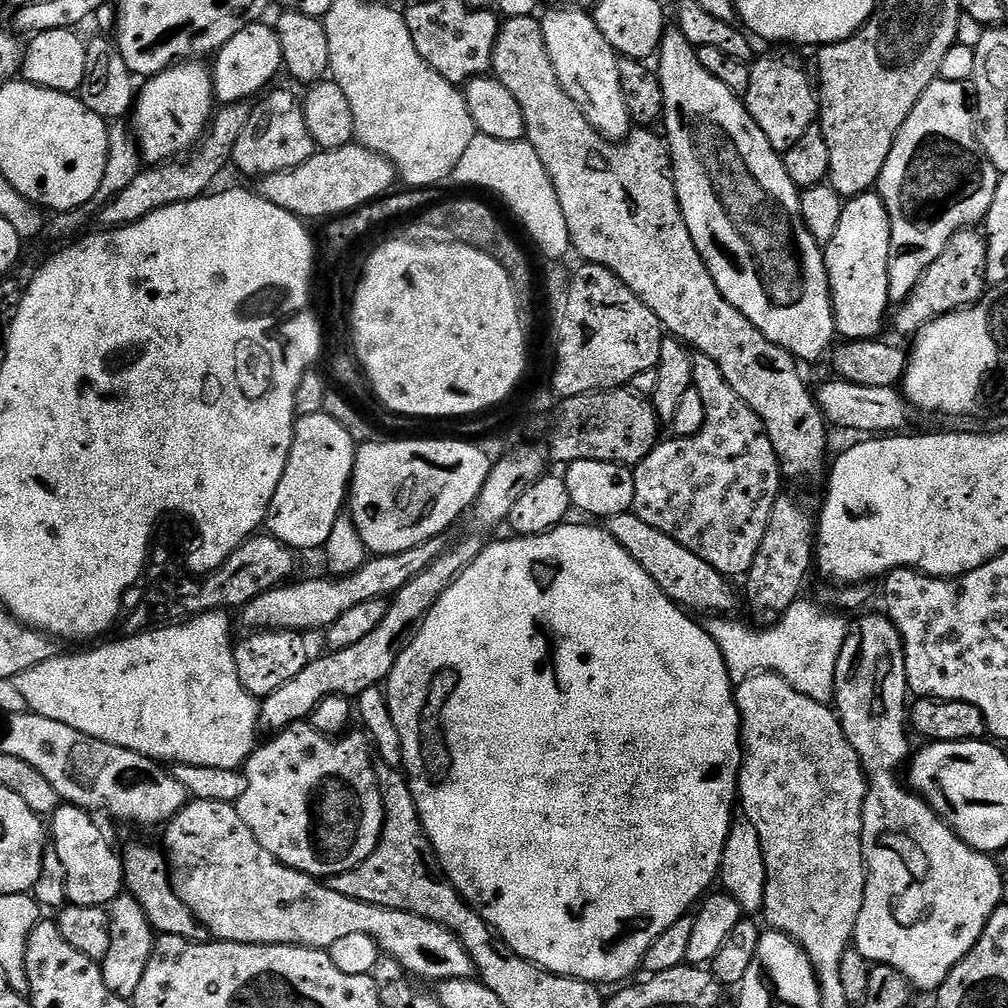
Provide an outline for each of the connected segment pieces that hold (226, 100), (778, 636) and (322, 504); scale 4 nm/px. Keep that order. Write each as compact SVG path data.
M264 23L247 24L245 28L238 30L238 34L234 34L234 38L230 38L230 42L226 42L226 46L215 53L216 64L211 65L212 85L221 105L251 101L251 96L259 97L269 87L267 84L276 75L281 75L284 67L282 46L278 42L275 27L271 23Z
M801 598L792 603L786 610L786 614L774 625L762 628L752 634L751 630L744 624L724 616L711 617L705 623L705 628L711 638L718 645L718 650L722 654L726 663L727 673L735 686L741 684L746 678L757 674L757 672L778 673L784 681L789 682L790 686L798 690L800 694L813 698L820 703L831 703L835 697L835 682L837 672L838 655L842 652L842 646L848 637L850 627L849 621L845 621L841 613L822 612L817 606L812 604L807 598Z
M327 412L299 417L296 429L292 431L292 445L286 470L282 470L278 490L274 490L274 498L270 498L266 521L267 535L273 536L278 542L300 554L312 552L315 548L316 551L323 549L325 542L330 538L334 522L338 522L338 518L345 511L346 501L350 496L357 447L357 441L352 440L344 427L334 422L334 418L330 418Z

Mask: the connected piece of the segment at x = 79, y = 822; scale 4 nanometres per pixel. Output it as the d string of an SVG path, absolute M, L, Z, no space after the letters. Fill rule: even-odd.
M61 803L50 817L50 844L56 848L65 871L67 903L102 908L125 891L124 863L121 853L112 849L103 830L92 820L95 820L93 813L87 808Z

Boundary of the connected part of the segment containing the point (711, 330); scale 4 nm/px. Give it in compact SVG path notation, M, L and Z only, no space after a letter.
M535 15L507 17L501 23L498 42L494 46L492 72L496 79L502 82L502 86L506 86L506 90L510 90L510 94L514 94L514 98L518 98L518 106L522 106L522 118L526 118L526 143L535 150L538 158L542 158L542 166L546 166L546 174L554 186L554 194L558 194L558 206L562 206L562 218L566 218L566 230L572 239L572 248L581 256L579 259L590 264L600 264L603 268L609 268L618 278L622 278L622 282L626 282L626 286L630 286L630 290L634 290L634 294L638 294L638 298L642 298L642 302L646 302L646 306L650 306L650 310L654 310L660 327L669 337L684 341L689 349L710 358L710 362L714 362L714 366L718 366L718 370L722 370L722 378L726 378L726 382L730 382L730 386L734 386L734 394L738 394L738 398L742 398L742 402L746 402L746 406L750 406L750 410L754 410L754 414L758 414L758 418L762 418L764 432L770 438L770 446L774 446L774 454L778 454L781 473L787 479L789 476L792 480L808 480L811 476L818 475L820 471L823 473L825 471L824 459L828 456L830 428L824 419L823 412L820 411L820 405L816 402L813 389L808 389L807 382L800 377L801 365L796 357L782 346L770 342L770 338L766 338L766 334L762 334L762 330L758 330L758 326L754 326L754 322L750 322L750 318L746 318L738 309L730 306L730 302L726 302L726 298L722 298L722 290L718 290L714 278L710 278L710 270L706 270L706 262L702 262L702 254L698 254L698 246L694 246L694 238L690 238L690 230L682 218L682 210L676 197L676 179L672 176L672 153L668 151L665 137L660 134L655 136L652 133L655 131L649 130L647 127L636 126L623 140L617 142L607 140L594 126L590 126L586 114L582 114L582 110L572 101L570 94L566 94L566 90L562 90L562 86L558 82L558 74L554 74L554 66L550 62L550 54L546 50L544 31L540 20Z

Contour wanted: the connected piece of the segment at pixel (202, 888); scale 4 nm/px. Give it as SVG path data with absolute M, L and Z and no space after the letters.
M192 800L184 805L173 820L168 821L163 832L162 851L168 857L168 870L174 890L178 898L190 906L196 920L216 940L229 940L235 944L297 944L303 948L327 950L334 946L334 942L350 934L366 934L374 938L383 955L395 958L409 977L421 976L424 980L441 982L466 979L473 975L470 954L453 932L430 918L422 918L406 910L394 910L346 898L346 894L330 890L327 883L317 877L308 876L305 872L278 862L274 854L263 848L254 834L250 834L250 826L242 822L235 804Z

